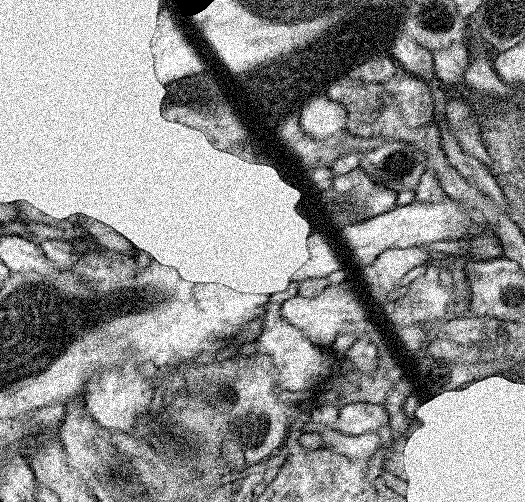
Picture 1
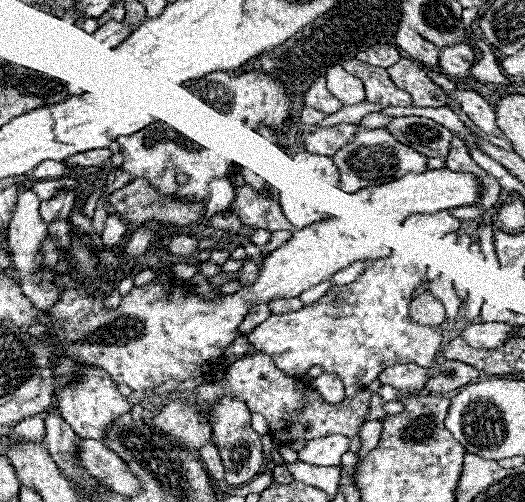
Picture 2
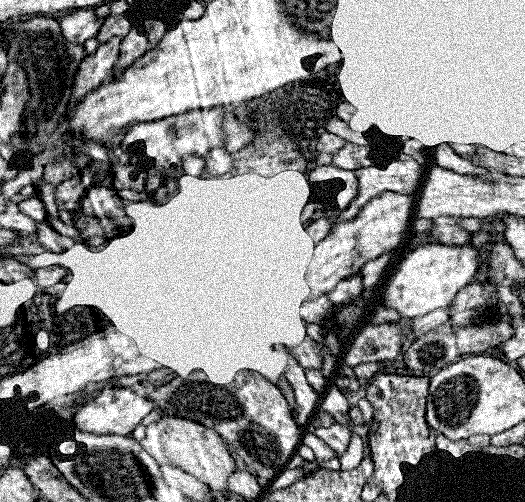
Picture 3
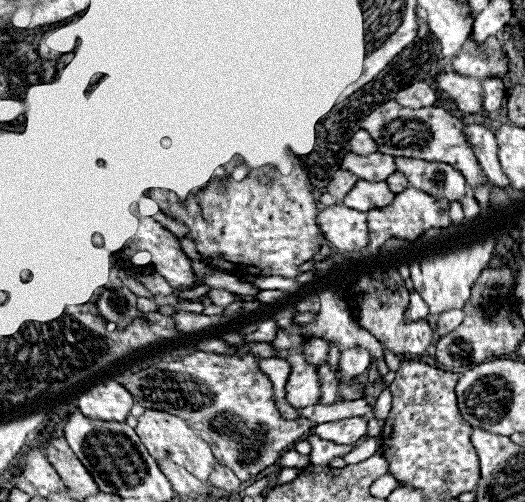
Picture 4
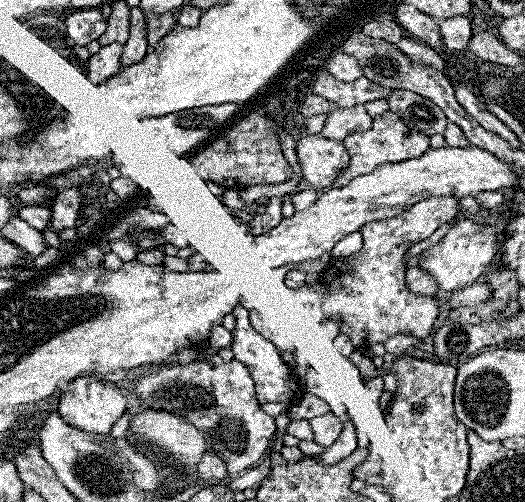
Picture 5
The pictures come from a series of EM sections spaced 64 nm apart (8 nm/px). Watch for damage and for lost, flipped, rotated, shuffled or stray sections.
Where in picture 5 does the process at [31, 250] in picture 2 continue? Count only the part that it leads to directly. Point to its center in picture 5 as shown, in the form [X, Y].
[18, 232]

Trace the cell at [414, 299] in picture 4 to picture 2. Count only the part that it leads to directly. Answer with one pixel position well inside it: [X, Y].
[426, 310]

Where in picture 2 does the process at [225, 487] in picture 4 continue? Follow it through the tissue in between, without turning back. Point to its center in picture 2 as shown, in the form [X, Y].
[212, 461]

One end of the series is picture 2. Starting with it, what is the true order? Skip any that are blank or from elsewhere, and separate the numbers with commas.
2, 1, 5, 3, 4

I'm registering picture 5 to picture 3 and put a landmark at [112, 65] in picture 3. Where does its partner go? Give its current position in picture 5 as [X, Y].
[115, 69]

